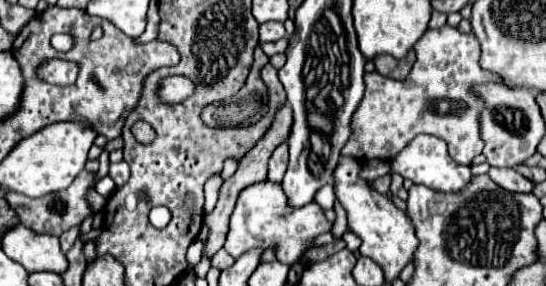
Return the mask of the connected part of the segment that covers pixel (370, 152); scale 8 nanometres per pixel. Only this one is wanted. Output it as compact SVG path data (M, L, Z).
M445 24L421 36L415 44L415 56L417 60L403 82L385 80L379 72L365 76L365 96L353 114L353 134L341 150L343 156L353 156L361 162L371 158L389 160L423 132L445 140L457 164L471 164L483 152L485 142L481 140L479 124L481 100L473 96L473 88L487 82L501 84L501 80L479 66L479 40L473 32L463 34Z

